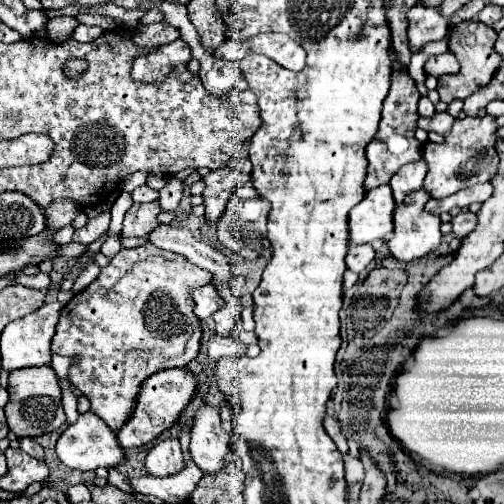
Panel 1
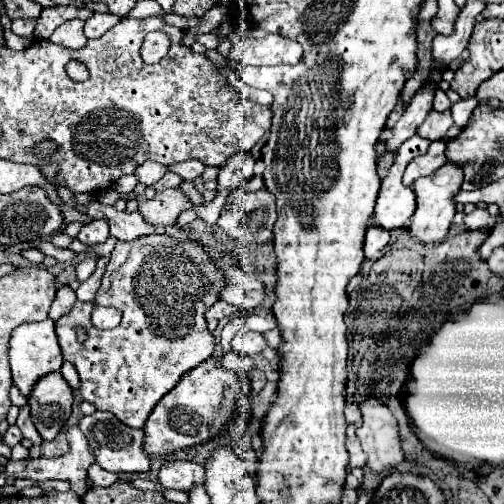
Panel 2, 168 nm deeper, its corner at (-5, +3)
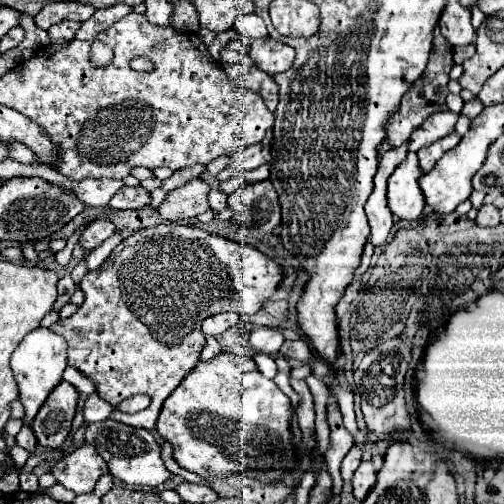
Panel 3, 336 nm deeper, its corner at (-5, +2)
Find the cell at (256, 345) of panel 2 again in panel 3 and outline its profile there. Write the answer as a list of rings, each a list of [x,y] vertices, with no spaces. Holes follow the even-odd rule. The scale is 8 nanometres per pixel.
[[[257,327],[251,333],[251,345],[265,355],[275,355],[279,353],[279,347],[283,345],[285,337],[281,331],[275,329],[267,329],[267,327]]]

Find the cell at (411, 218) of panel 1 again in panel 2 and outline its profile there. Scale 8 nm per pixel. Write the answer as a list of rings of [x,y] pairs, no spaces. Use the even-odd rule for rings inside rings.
[[[443,164],[433,176],[415,180],[413,192],[417,196],[417,208],[411,216],[411,226],[409,226],[411,238],[415,238],[419,242],[439,242],[447,236],[451,218],[455,214],[455,204],[453,204],[451,196],[459,190],[461,182],[463,182],[463,172],[459,172],[459,168],[455,168],[455,164]]]

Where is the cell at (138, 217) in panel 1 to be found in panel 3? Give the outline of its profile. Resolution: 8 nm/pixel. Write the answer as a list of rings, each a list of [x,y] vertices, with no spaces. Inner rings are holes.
[[[191,179],[183,187],[169,191],[157,211],[167,221],[189,221],[211,209],[207,203],[209,191],[211,187],[203,179]]]

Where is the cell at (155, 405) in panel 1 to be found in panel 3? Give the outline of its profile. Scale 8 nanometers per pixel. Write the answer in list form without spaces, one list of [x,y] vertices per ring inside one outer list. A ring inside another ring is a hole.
[[[225,351],[209,363],[197,363],[195,369],[191,369],[191,373],[183,377],[179,387],[163,403],[161,415],[157,419],[157,431],[173,445],[177,463],[191,473],[213,479],[223,475],[237,475],[249,469],[255,473],[265,471],[265,475],[253,475],[253,479],[261,483],[275,483],[281,481],[285,473],[299,471],[297,449],[289,431],[289,419],[289,397],[271,379],[265,379],[259,373],[253,359]]]

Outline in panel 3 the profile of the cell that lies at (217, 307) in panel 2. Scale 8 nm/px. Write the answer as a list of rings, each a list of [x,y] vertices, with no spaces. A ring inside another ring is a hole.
[[[219,313],[219,315],[211,315],[211,317],[207,317],[207,319],[203,321],[201,329],[203,329],[205,335],[217,337],[217,335],[225,333],[227,329],[235,327],[235,325],[239,323],[239,319],[241,319],[241,317],[239,317],[237,313]]]

